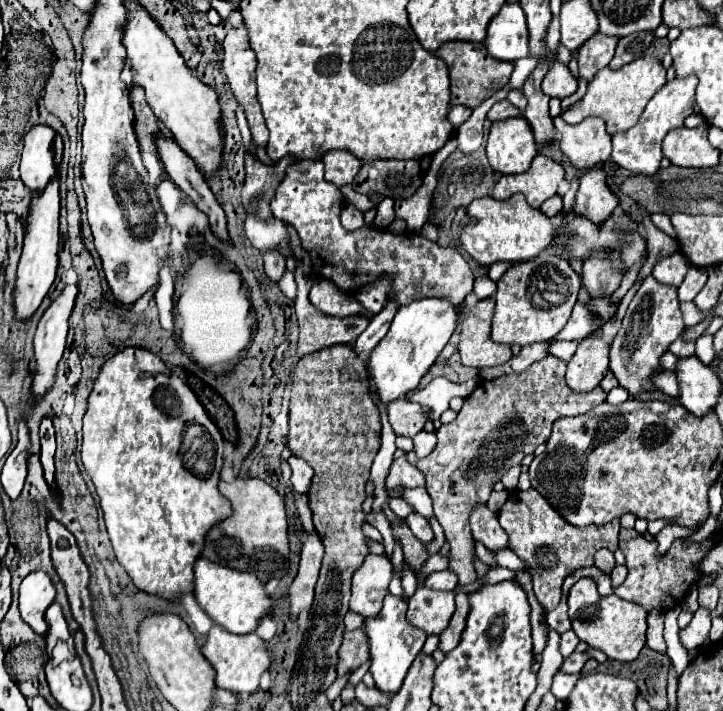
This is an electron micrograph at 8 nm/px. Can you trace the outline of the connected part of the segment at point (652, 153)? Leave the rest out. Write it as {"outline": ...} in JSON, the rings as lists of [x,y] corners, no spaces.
{"outline":[[[687,75],[687,77],[675,77],[673,81],[667,81],[655,95],[653,99],[647,103],[645,111],[641,113],[639,121],[635,127],[631,127],[629,131],[623,133],[615,133],[613,135],[613,161],[623,167],[629,169],[633,173],[641,173],[641,175],[655,175],[659,169],[659,163],[663,159],[661,153],[661,143],[663,137],[675,129],[681,127],[685,117],[689,117],[695,109],[695,87],[697,87],[697,77],[695,75]]]}

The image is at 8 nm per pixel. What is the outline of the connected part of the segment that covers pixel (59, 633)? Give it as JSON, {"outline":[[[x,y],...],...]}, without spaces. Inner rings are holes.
{"outline":[[[53,603],[47,609],[47,623],[49,623],[49,633],[47,633],[47,651],[49,653],[53,651],[57,641],[65,641],[65,643],[69,643],[71,649],[75,649],[73,647],[73,635],[69,633],[69,627],[67,627],[67,621],[63,617],[59,603]]]}

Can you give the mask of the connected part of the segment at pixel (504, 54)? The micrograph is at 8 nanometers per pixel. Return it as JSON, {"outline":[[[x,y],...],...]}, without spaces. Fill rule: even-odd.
{"outline":[[[505,3],[491,19],[485,45],[489,55],[501,61],[517,61],[529,55],[529,33],[519,3]]]}

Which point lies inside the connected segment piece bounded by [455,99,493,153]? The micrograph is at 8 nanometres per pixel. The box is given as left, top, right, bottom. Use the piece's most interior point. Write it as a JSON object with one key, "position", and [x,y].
{"position":[469,135]}

